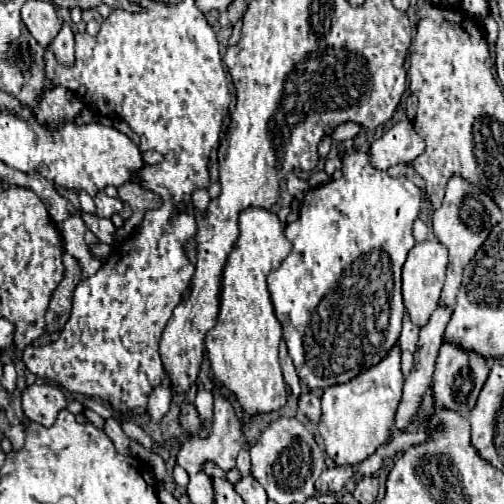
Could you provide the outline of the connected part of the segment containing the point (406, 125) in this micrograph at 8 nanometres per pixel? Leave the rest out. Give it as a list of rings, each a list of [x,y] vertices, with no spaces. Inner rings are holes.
[[[403,118],[393,124],[379,140],[371,144],[371,164],[379,170],[387,170],[393,164],[411,164],[417,156],[425,152],[425,140],[413,130],[411,120]]]

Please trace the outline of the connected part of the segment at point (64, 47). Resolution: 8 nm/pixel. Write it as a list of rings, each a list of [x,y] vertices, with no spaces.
[[[63,22],[59,34],[51,42],[51,48],[53,48],[57,60],[63,64],[71,64],[73,62],[73,46],[75,46],[75,38],[73,38],[71,26],[67,22]]]

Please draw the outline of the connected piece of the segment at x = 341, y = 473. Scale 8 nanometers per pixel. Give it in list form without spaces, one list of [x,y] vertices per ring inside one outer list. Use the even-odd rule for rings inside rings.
[[[327,468],[315,482],[315,488],[319,492],[339,492],[353,474],[351,468]]]

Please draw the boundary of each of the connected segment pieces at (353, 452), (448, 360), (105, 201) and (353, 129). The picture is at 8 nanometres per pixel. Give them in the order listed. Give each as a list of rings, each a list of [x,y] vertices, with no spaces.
[[[395,344],[385,360],[361,372],[361,376],[355,376],[349,380],[349,384],[335,384],[333,388],[325,388],[321,396],[323,416],[319,422],[319,434],[333,462],[339,466],[359,464],[391,438],[393,418],[401,402],[403,382],[405,378],[401,372],[401,348]]]
[[[445,340],[439,350],[439,358],[437,358],[435,374],[433,374],[435,402],[443,408],[451,408],[451,410],[459,412],[461,416],[467,416],[471,412],[471,408],[475,406],[477,396],[479,396],[481,386],[485,384],[487,376],[489,376],[487,358],[483,358],[481,354],[477,354],[473,350],[463,350],[461,346]]]
[[[97,192],[95,206],[97,206],[97,216],[101,218],[111,218],[113,214],[123,210],[123,202],[119,198],[109,198],[105,192]]]
[[[345,122],[341,126],[337,126],[331,134],[331,138],[335,142],[343,142],[343,140],[349,140],[349,138],[355,138],[357,136],[357,124],[355,122]]]

